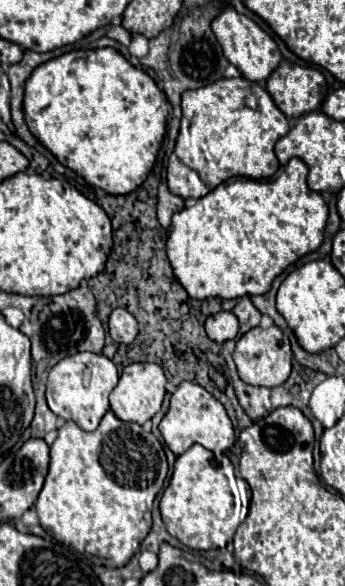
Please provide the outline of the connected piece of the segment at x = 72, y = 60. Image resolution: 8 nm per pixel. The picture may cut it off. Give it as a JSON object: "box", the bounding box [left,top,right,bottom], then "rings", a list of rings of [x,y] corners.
{"box":[24,48,170,194],"rings":[[[96,48],[92,52],[88,52],[84,58],[78,52],[68,52],[62,54],[58,58],[52,58],[40,66],[36,66],[36,70],[32,70],[28,82],[26,82],[26,90],[24,90],[24,116],[26,116],[26,124],[30,128],[30,132],[70,170],[74,170],[76,174],[80,174],[88,184],[102,188],[108,194],[130,194],[132,190],[136,190],[148,176],[148,172],[152,170],[154,162],[156,162],[156,154],[160,150],[160,144],[164,140],[166,134],[166,118],[170,114],[170,104],[164,96],[164,92],[156,86],[156,82],[140,68],[134,68],[118,50],[114,48]]]}

